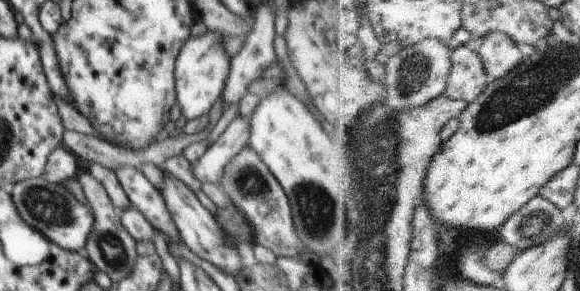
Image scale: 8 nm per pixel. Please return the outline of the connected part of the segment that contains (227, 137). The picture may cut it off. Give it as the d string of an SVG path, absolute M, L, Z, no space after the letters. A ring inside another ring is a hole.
M237 115L213 146L209 147L201 158L191 163L198 184L205 182L217 184L224 173L224 166L248 145L249 139L250 118Z

